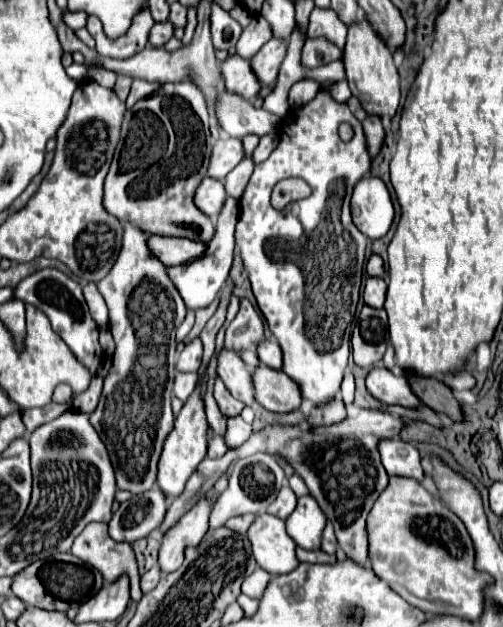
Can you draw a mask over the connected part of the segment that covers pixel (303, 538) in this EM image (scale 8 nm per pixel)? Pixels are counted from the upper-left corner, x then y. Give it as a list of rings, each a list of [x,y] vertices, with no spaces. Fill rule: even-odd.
[[[313,496],[299,498],[297,508],[293,514],[285,520],[287,534],[295,540],[295,544],[303,550],[319,550],[321,548],[321,536],[327,524],[327,518],[319,504],[313,500]]]

